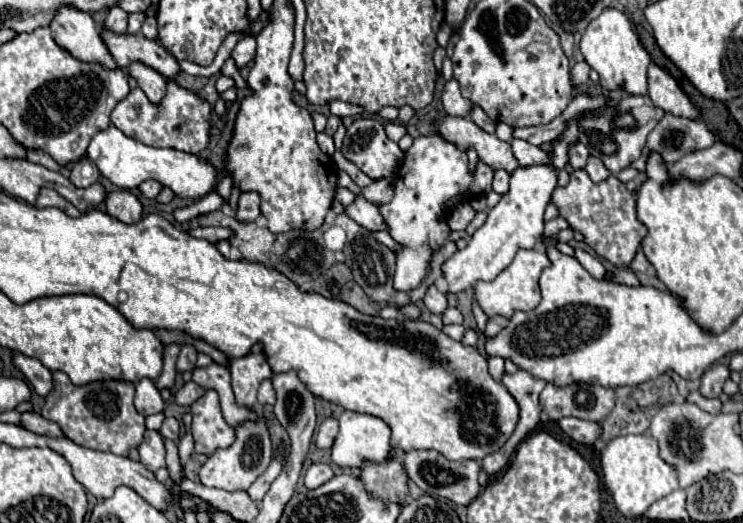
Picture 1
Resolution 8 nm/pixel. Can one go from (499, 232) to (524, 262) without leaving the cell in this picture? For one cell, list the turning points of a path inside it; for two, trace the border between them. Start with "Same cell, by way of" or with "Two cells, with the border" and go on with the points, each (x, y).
Two cells, with the border (472, 288), (476, 282), (491, 282), (495, 280), (496, 276), (514, 261), (516, 254), (520, 250), (540, 246)

